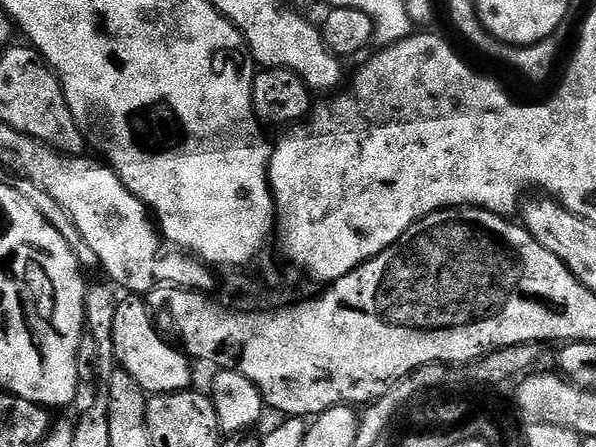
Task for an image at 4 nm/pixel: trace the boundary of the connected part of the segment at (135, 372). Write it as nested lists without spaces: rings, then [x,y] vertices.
[[[135,294],[123,299],[117,303],[117,318],[113,318],[113,334],[111,335],[118,367],[127,372],[129,378],[137,382],[137,386],[141,386],[148,394],[188,391],[192,387],[191,367],[193,364],[187,353],[155,329],[155,324],[147,313],[147,304],[143,301],[146,299]]]

